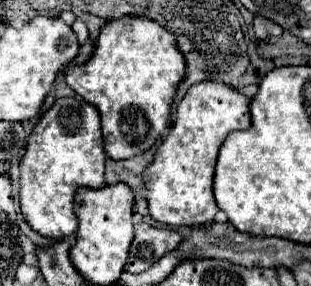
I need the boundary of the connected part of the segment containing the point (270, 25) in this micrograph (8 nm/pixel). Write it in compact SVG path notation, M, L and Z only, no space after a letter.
M255 16L253 20L253 30L255 30L255 36L257 40L265 40L265 38L271 38L271 36L279 36L283 32L283 28L263 16Z

